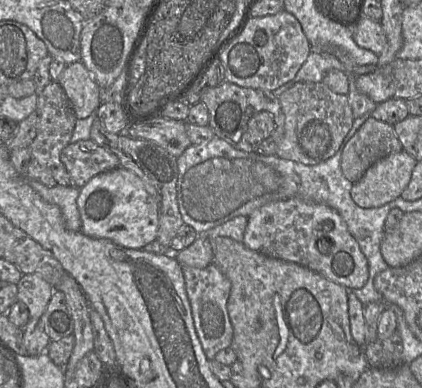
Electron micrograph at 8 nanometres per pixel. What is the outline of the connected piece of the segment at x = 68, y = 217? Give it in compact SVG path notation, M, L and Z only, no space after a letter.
M30 180L29 184L44 201L57 205L60 208L68 230L81 231L82 221L77 207L79 188L60 185L48 187L34 180Z

